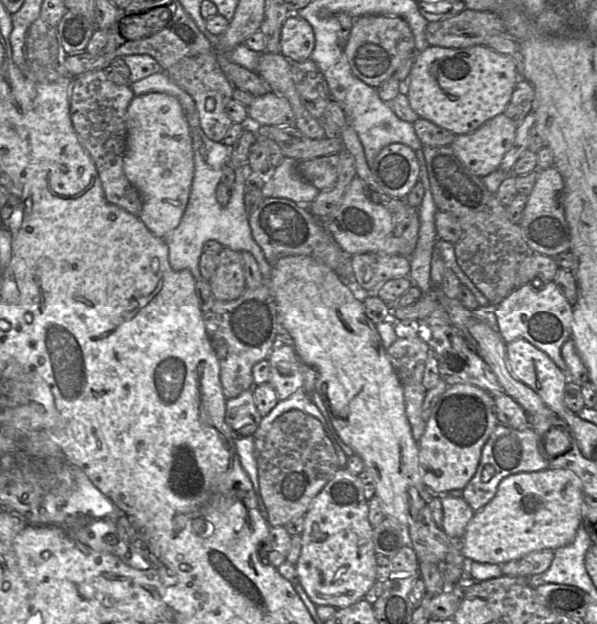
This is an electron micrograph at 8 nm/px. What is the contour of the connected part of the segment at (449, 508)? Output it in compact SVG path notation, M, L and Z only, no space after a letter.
M439 496L443 509L441 529L452 540L461 540L475 511L462 497Z

